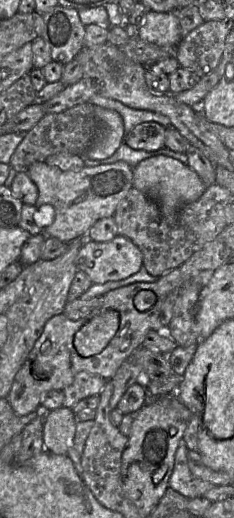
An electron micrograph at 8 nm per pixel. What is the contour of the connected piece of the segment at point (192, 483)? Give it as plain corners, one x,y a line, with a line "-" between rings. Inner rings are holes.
182,442
175,454
175,464
169,479
169,487
186,498
202,497
215,485
194,476
188,466
188,448

